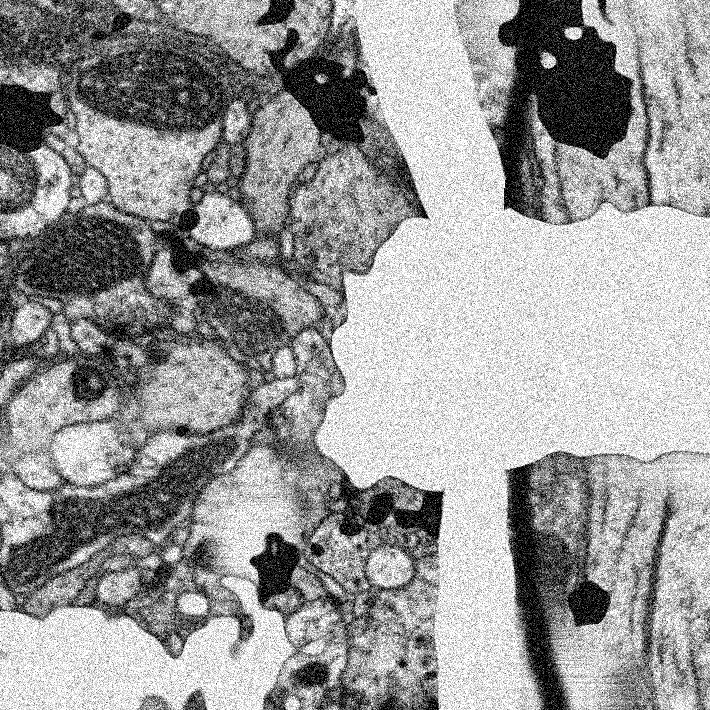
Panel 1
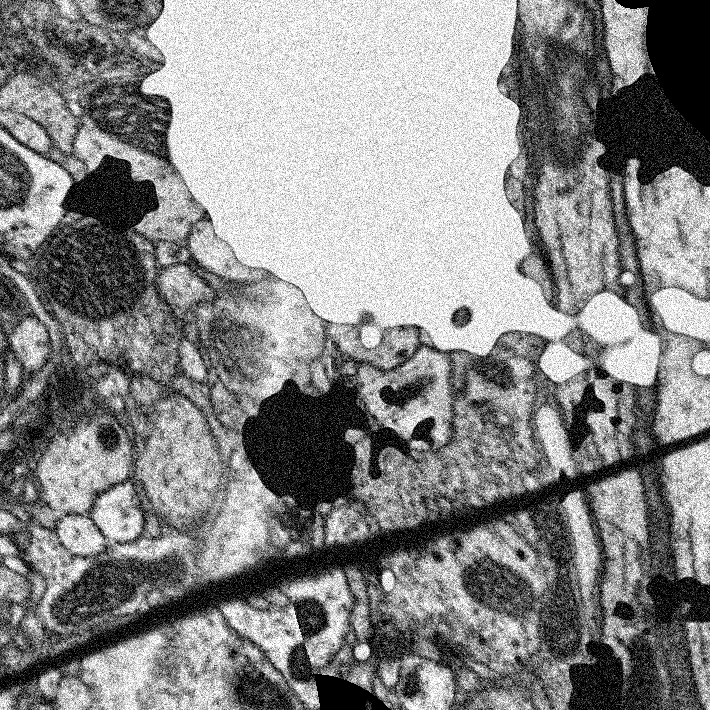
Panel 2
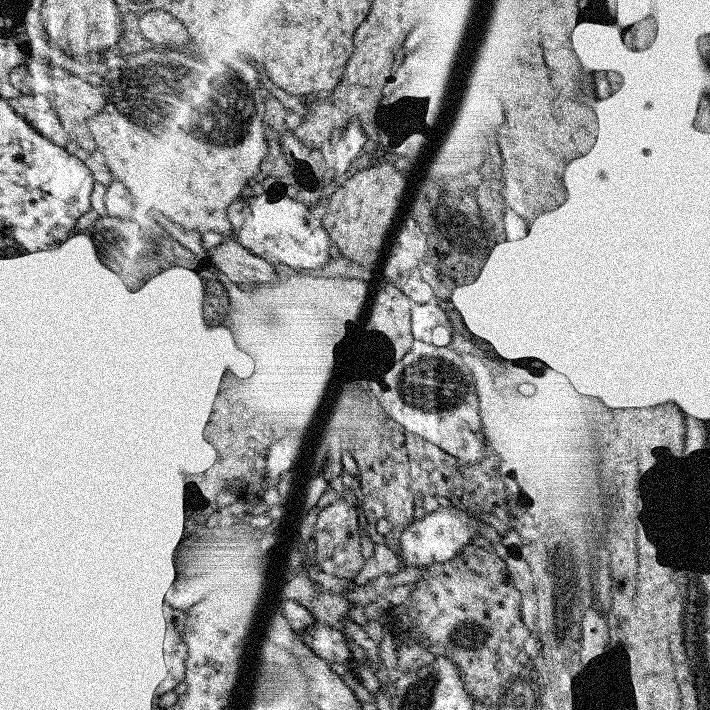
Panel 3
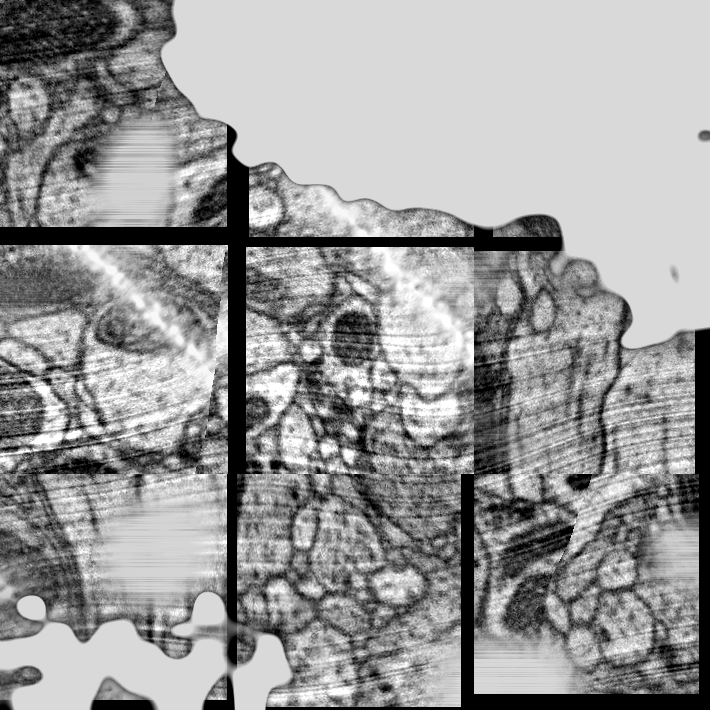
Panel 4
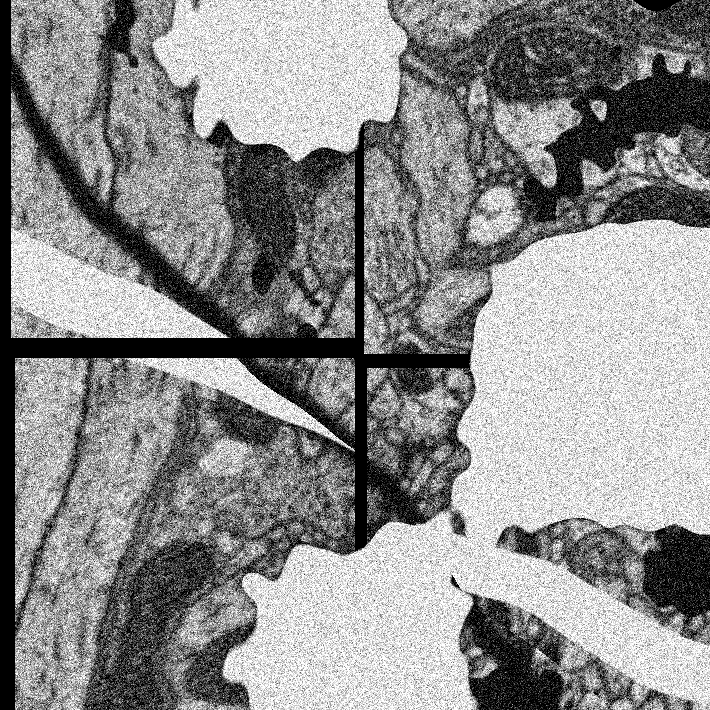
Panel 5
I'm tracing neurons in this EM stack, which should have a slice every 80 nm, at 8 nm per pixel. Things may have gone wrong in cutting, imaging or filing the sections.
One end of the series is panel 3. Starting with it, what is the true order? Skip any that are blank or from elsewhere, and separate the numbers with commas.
3, 2, 1, 5, 4

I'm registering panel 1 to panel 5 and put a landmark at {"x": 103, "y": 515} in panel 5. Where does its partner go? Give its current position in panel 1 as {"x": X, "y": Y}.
{"x": 620, "y": 501}

